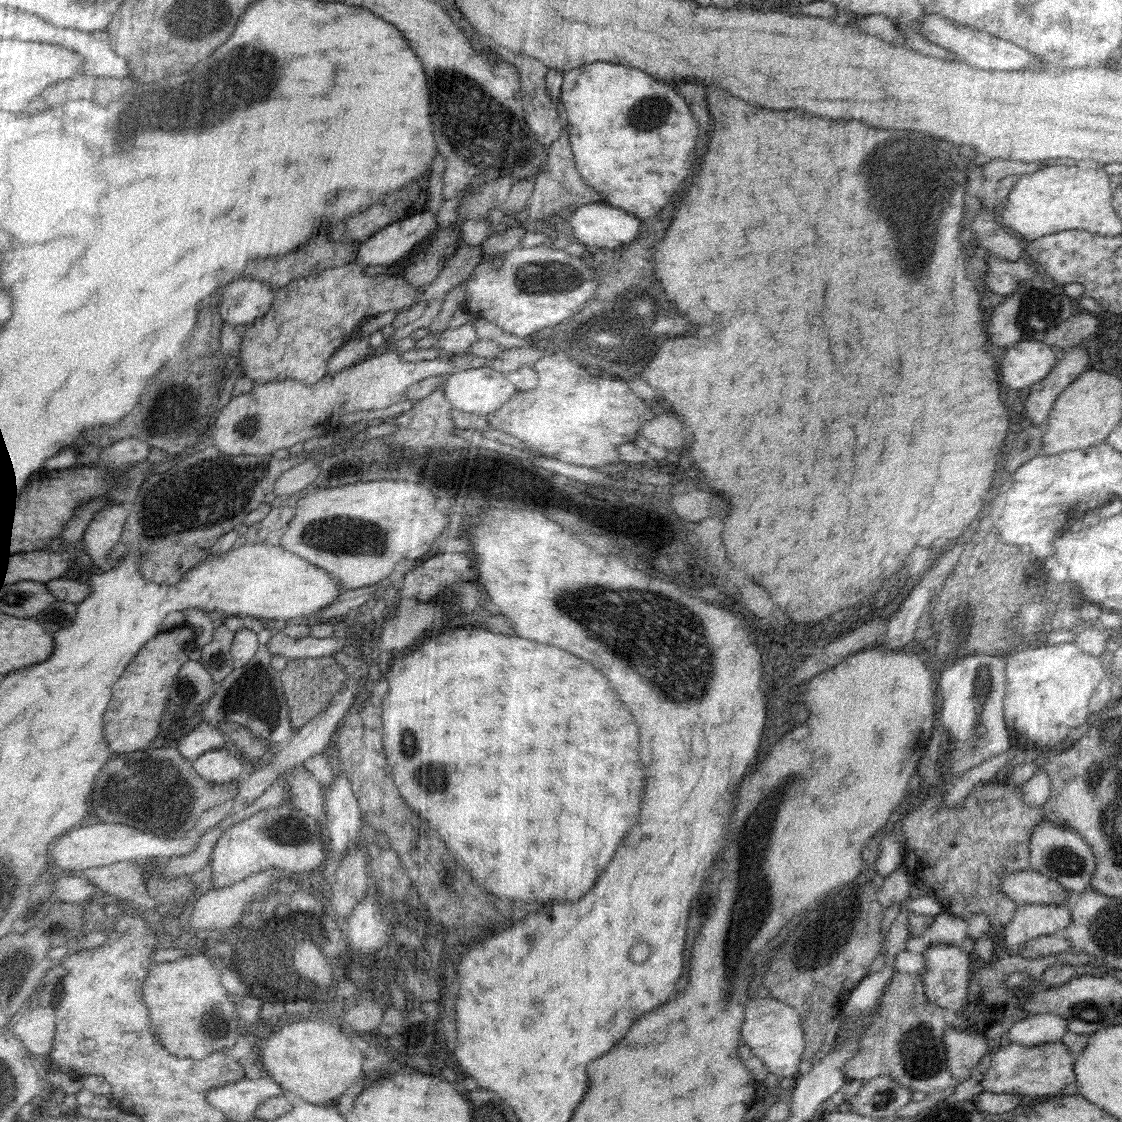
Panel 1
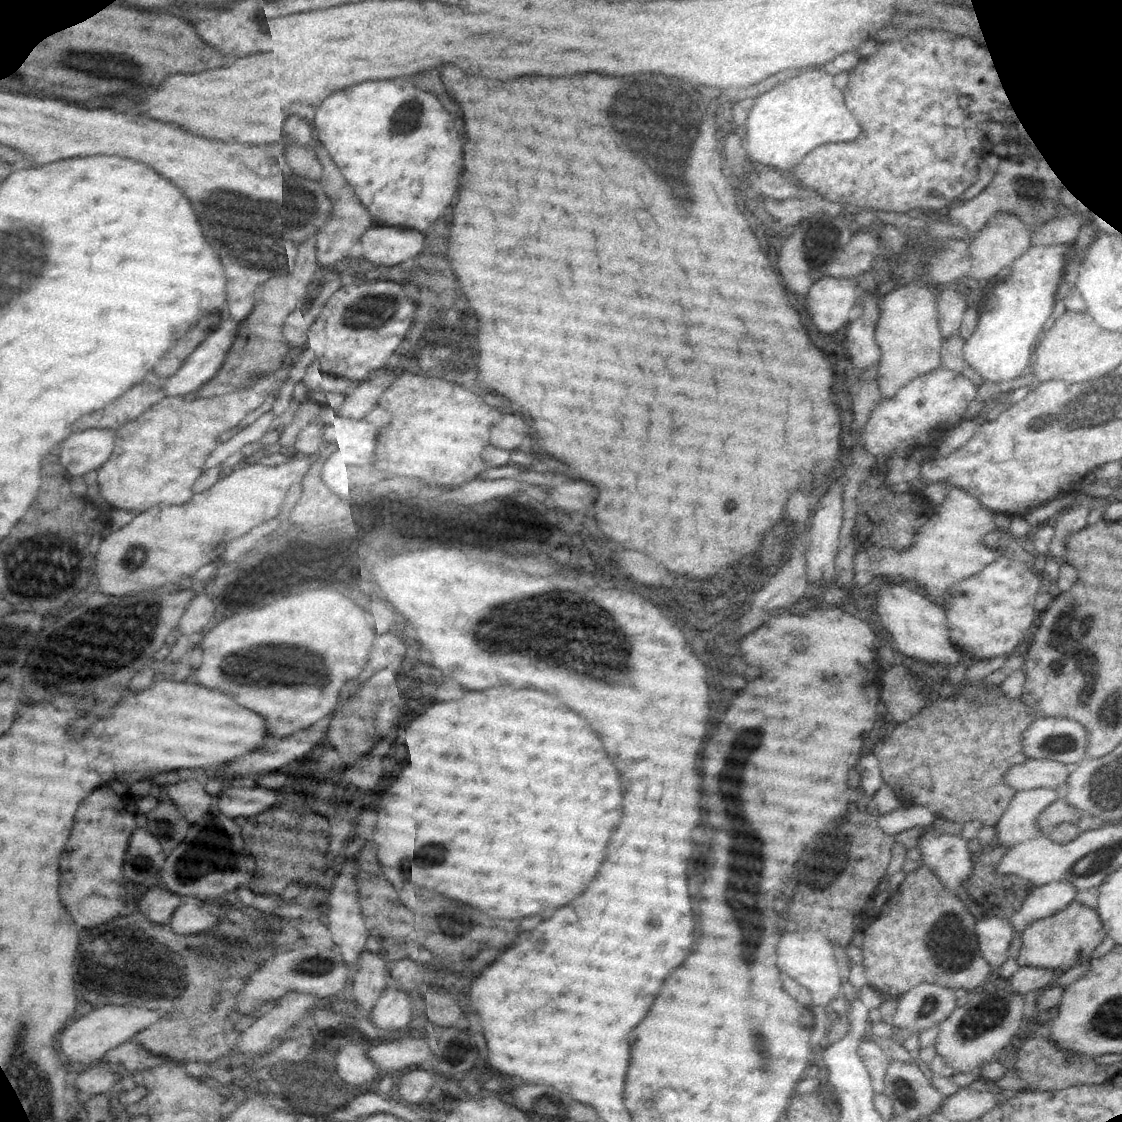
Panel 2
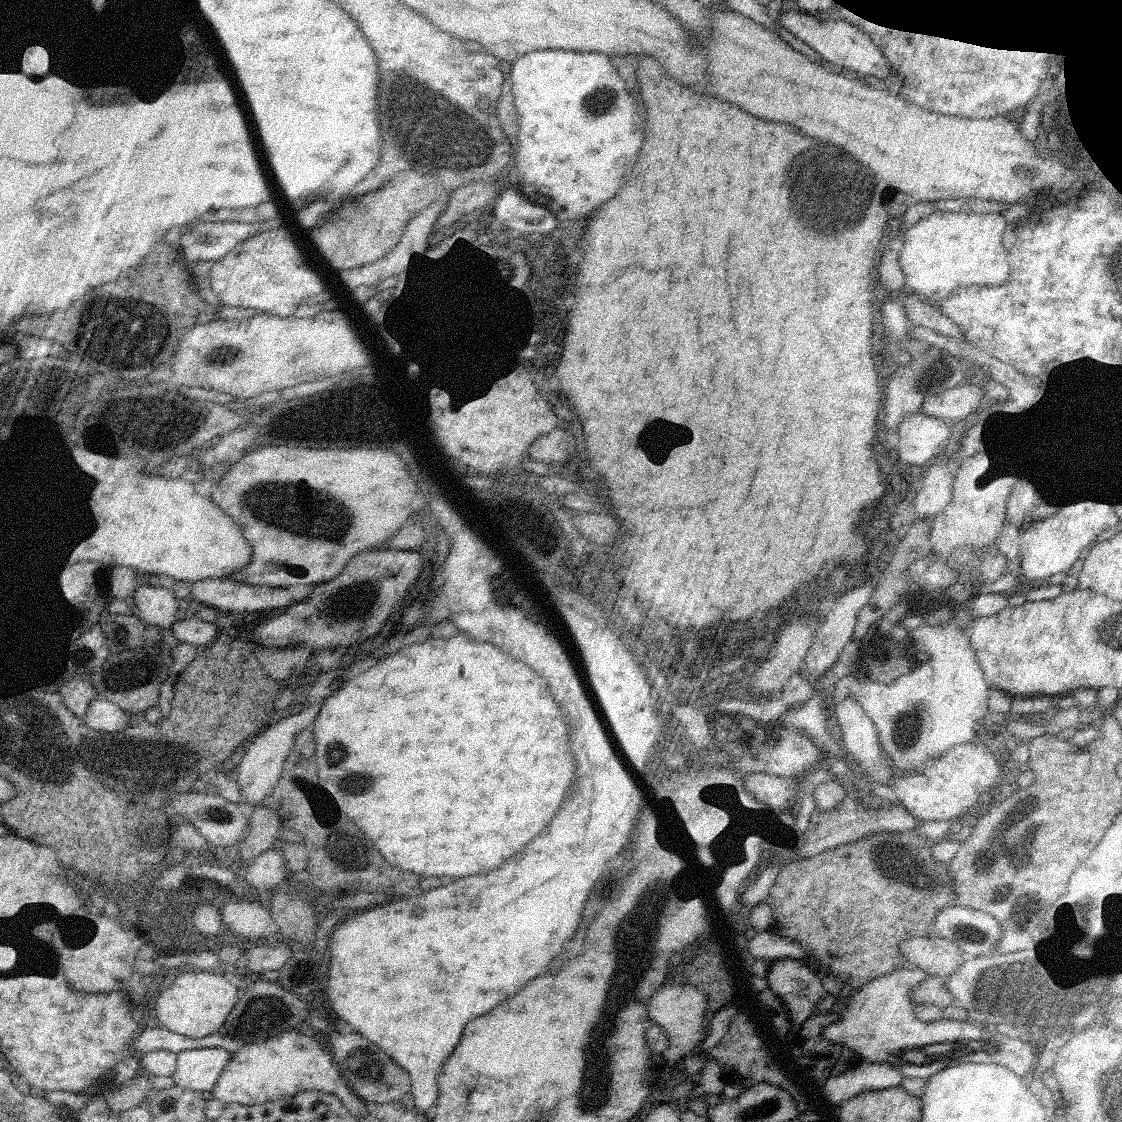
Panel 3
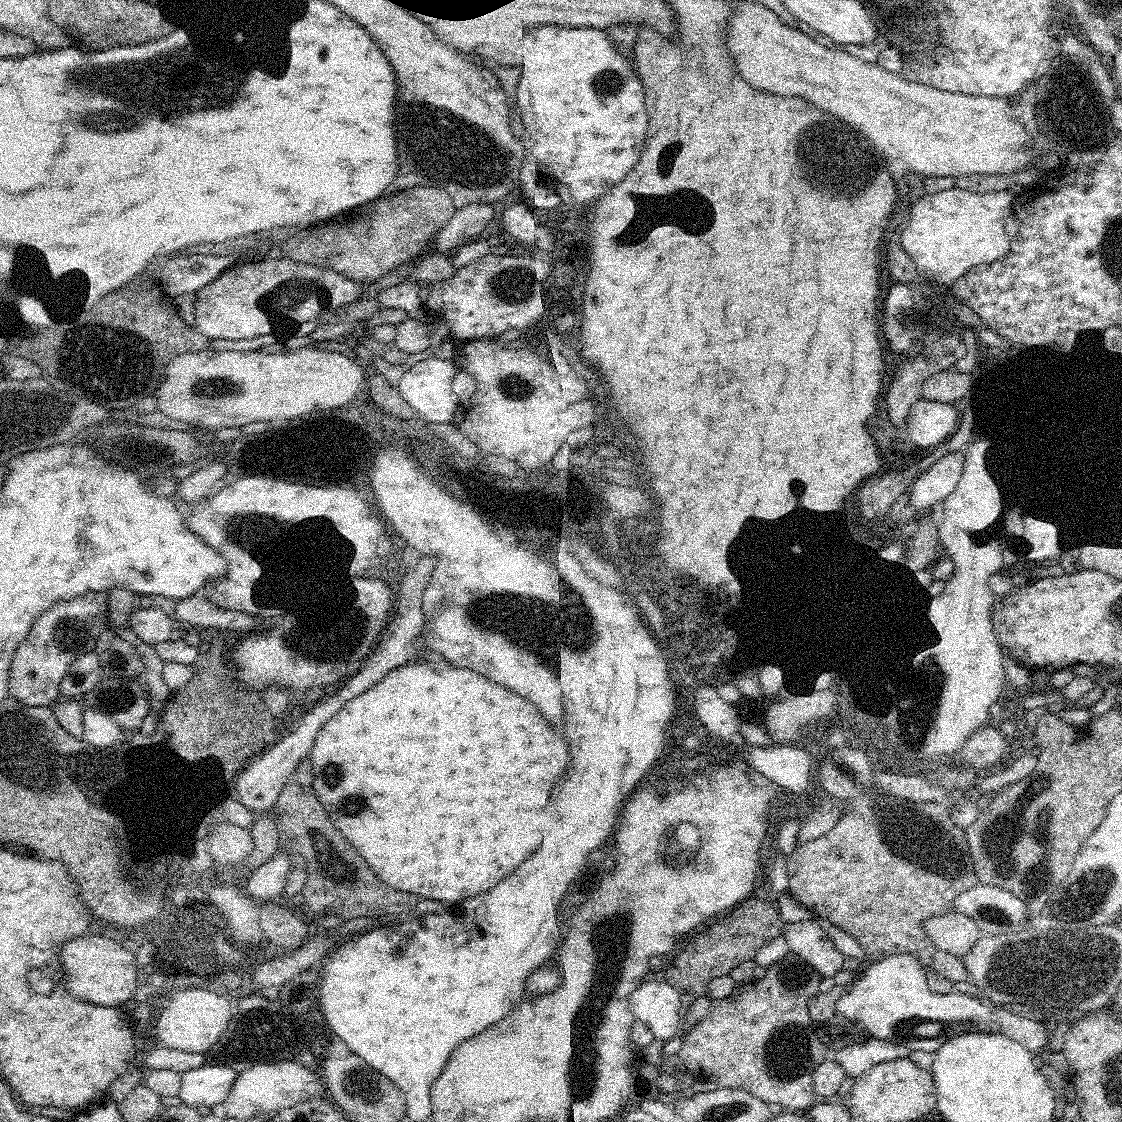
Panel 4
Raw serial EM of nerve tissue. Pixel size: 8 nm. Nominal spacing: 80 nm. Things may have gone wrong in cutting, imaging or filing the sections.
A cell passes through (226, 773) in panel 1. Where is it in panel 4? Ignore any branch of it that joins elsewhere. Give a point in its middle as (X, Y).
(99, 730)

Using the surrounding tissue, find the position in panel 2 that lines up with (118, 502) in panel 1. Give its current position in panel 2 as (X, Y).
(4, 667)

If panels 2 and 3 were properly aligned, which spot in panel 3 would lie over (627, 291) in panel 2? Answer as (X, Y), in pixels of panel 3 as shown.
(730, 348)

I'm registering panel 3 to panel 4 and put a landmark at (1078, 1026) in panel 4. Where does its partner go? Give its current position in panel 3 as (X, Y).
(1072, 1047)

